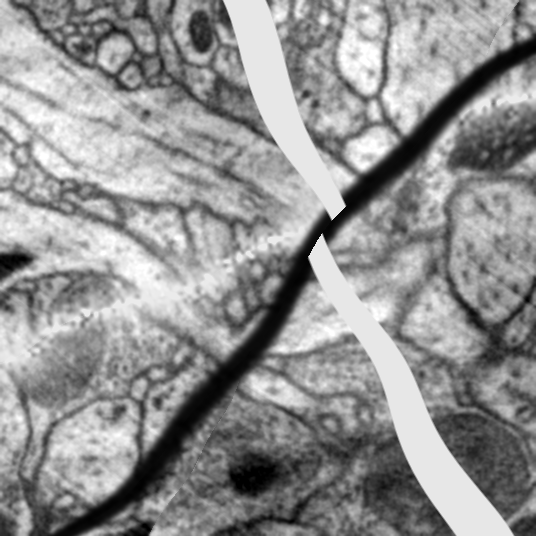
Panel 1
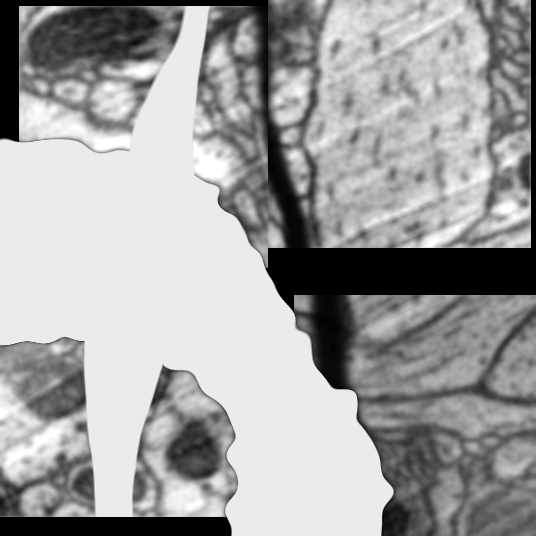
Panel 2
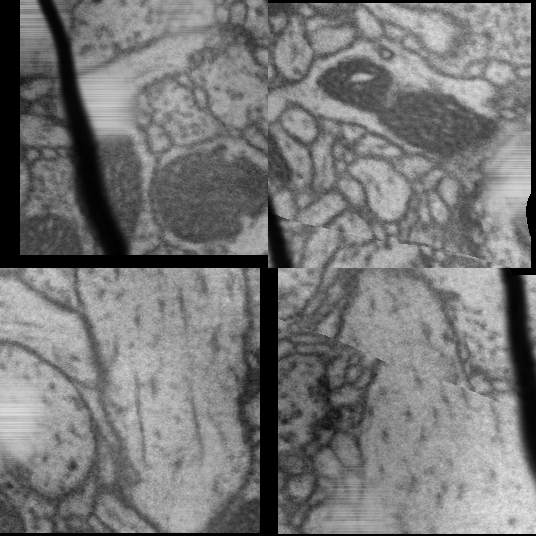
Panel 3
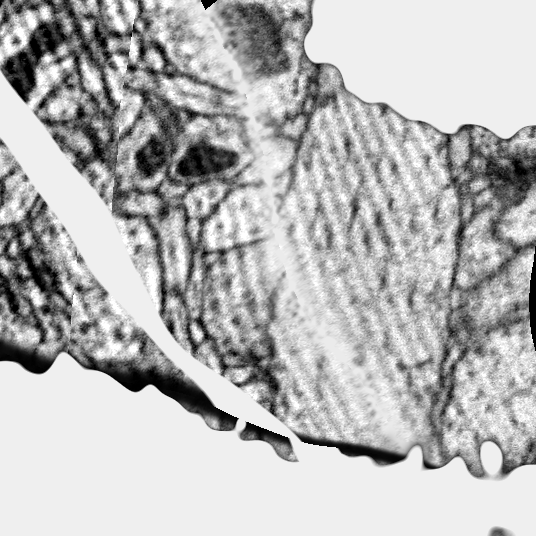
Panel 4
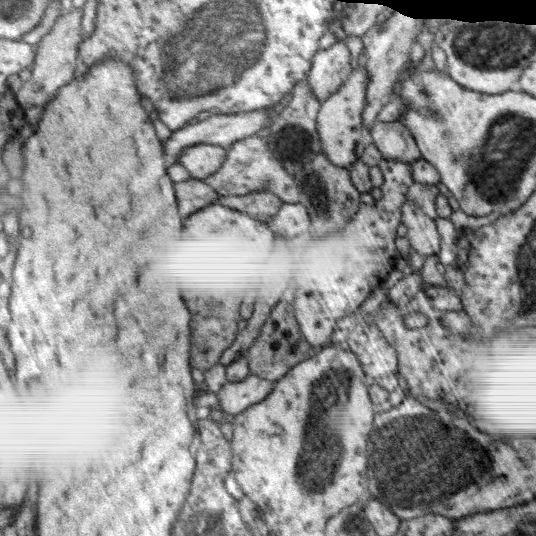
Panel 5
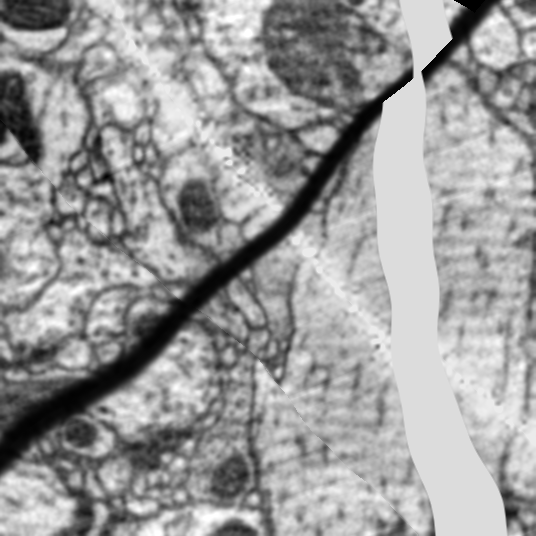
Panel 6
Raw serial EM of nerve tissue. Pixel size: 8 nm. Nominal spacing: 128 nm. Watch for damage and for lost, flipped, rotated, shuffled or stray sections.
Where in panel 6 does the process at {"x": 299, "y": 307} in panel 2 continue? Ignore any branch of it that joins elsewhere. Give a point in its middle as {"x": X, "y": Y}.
{"x": 152, "y": 238}

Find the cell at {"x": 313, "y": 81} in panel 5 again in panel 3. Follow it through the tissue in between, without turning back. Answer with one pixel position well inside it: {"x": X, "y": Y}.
{"x": 293, "y": 55}

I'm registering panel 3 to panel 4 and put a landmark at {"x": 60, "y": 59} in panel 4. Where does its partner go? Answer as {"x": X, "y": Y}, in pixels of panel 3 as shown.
{"x": 358, "y": 108}

